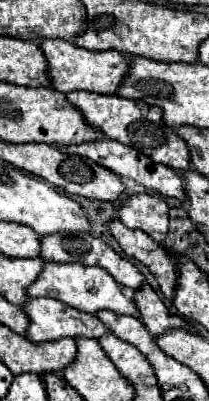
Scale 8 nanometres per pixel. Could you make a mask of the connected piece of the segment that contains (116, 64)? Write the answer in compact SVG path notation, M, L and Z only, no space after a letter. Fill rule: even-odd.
M44 40L40 42L40 48L48 62L48 78L54 90L58 92L74 92L74 90L88 90L96 94L114 94L120 86L120 80L128 72L128 60L116 50L104 50L104 52L90 52L84 50L68 40Z

